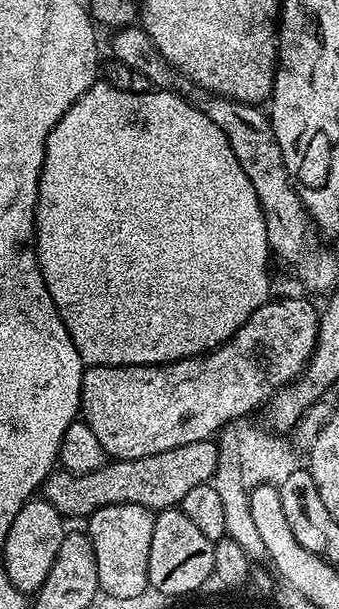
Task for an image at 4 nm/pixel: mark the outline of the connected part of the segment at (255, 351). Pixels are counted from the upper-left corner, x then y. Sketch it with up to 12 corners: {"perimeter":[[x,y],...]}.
{"perimeter":[[261,305],[221,347],[88,367],[113,460],[212,439],[304,374],[320,317]]}

